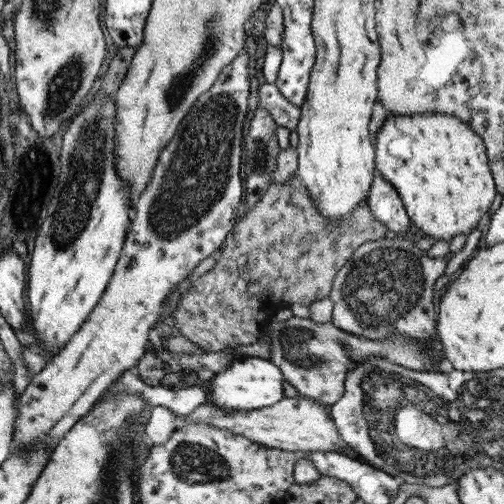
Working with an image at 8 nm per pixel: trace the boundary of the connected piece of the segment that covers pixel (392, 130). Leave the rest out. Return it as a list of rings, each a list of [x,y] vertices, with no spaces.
[[[426,113],[385,118],[375,139],[374,170],[396,190],[411,224],[435,241],[449,242],[457,234],[468,235],[477,226],[481,215],[487,212],[496,194],[483,141],[453,116]]]

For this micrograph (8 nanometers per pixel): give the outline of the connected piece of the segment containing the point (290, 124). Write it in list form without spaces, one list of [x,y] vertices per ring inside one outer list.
[[[272,84],[259,86],[257,92],[258,107],[265,109],[276,126],[283,126],[289,131],[295,130],[300,118],[300,108],[283,99],[277,87]]]

